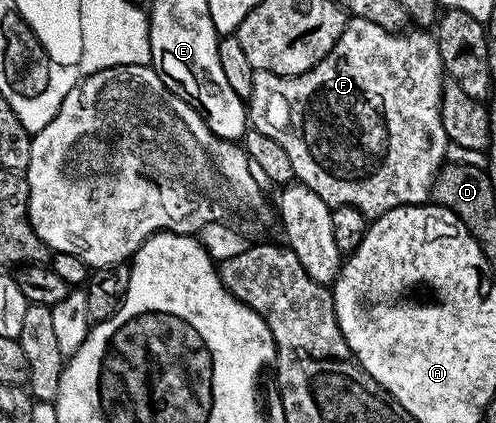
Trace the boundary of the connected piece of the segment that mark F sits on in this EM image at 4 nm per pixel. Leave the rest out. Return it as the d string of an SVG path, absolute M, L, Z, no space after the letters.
M349 18L342 37L338 37L334 49L330 49L330 53L326 53L326 57L322 57L322 61L318 61L314 69L301 75L275 75L269 71L256 72L252 95L246 101L251 130L266 133L266 137L274 137L274 141L278 141L278 145L286 149L286 154L290 157L290 165L294 165L295 178L304 186L314 189L314 193L318 193L318 197L322 197L322 201L326 201L326 205L330 208L353 207L363 215L375 217L384 215L395 207L415 207L429 202L433 178L436 172L444 166L450 146L440 112L440 102L444 100L446 76L442 57L438 53L435 34L424 29L411 30L397 33L382 29L382 25L374 25L374 21Z

